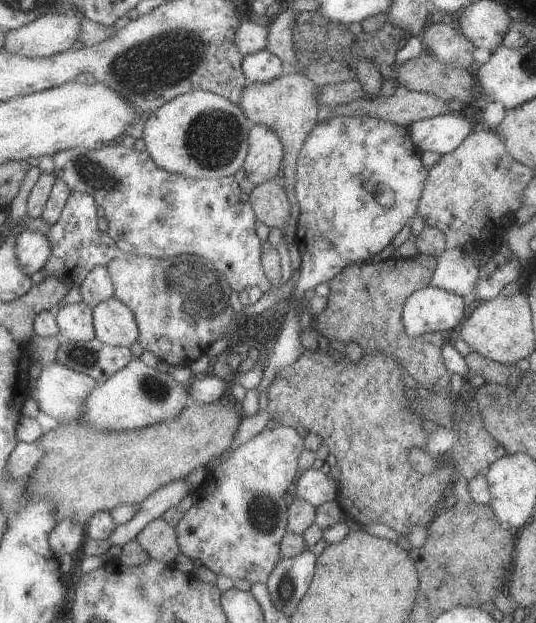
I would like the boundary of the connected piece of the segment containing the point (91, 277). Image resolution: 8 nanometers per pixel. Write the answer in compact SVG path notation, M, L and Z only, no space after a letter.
M97 265L85 275L79 285L81 302L91 308L114 296L110 274L105 266Z

